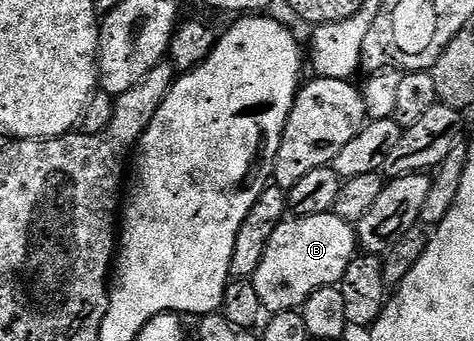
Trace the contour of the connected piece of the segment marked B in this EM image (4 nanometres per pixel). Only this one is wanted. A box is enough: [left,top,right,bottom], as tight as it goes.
[252,212,359,314]

